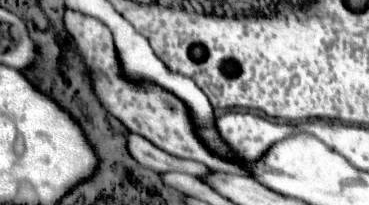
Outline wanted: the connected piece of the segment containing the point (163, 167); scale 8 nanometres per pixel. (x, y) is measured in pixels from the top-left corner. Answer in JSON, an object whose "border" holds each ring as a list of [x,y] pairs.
{"border":[[[136,133],[126,135],[126,147],[128,147],[128,153],[132,153],[132,159],[136,159],[142,167],[146,167],[154,173],[180,171],[180,173],[188,173],[188,175],[196,175],[196,177],[202,177],[204,173],[208,173],[206,165],[200,165],[198,161],[168,155],[162,149],[158,149],[156,145],[152,145],[148,139],[144,139]]]}

